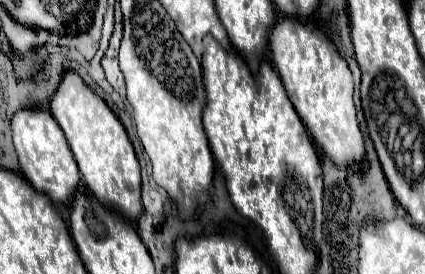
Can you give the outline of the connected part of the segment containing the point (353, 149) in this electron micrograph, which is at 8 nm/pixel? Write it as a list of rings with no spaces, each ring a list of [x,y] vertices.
[[[285,16],[273,26],[269,46],[289,100],[323,154],[337,166],[349,166],[363,160],[365,146],[353,104],[353,74],[335,44],[315,24],[305,24],[297,18]]]

